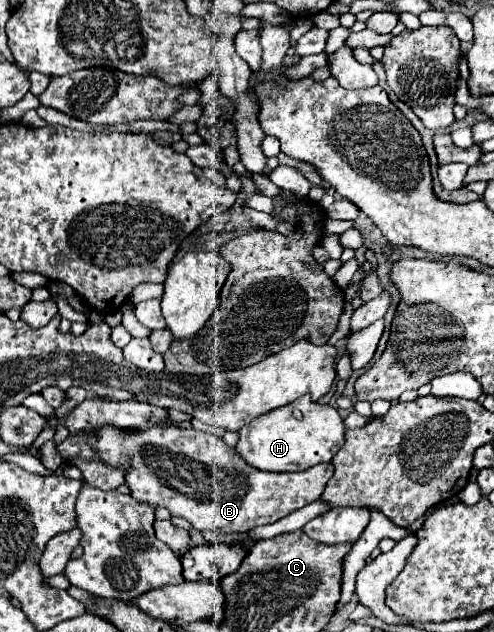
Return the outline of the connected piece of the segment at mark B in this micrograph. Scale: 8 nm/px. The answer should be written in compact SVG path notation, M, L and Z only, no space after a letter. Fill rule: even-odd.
M167 423L167 427L155 427L151 431L135 431L125 433L115 427L103 427L93 435L75 435L57 445L57 451L67 461L69 455L81 455L81 459L105 459L111 465L127 465L127 485L131 495L153 507L165 507L171 515L185 517L199 531L213 533L245 533L253 527L275 523L281 517L289 515L295 509L301 509L321 497L327 481L333 475L331 463L321 463L309 467L307 471L297 473L269 473L251 467L239 453L235 457L233 449L219 441L217 437L195 431L195 429L179 429L175 423Z

